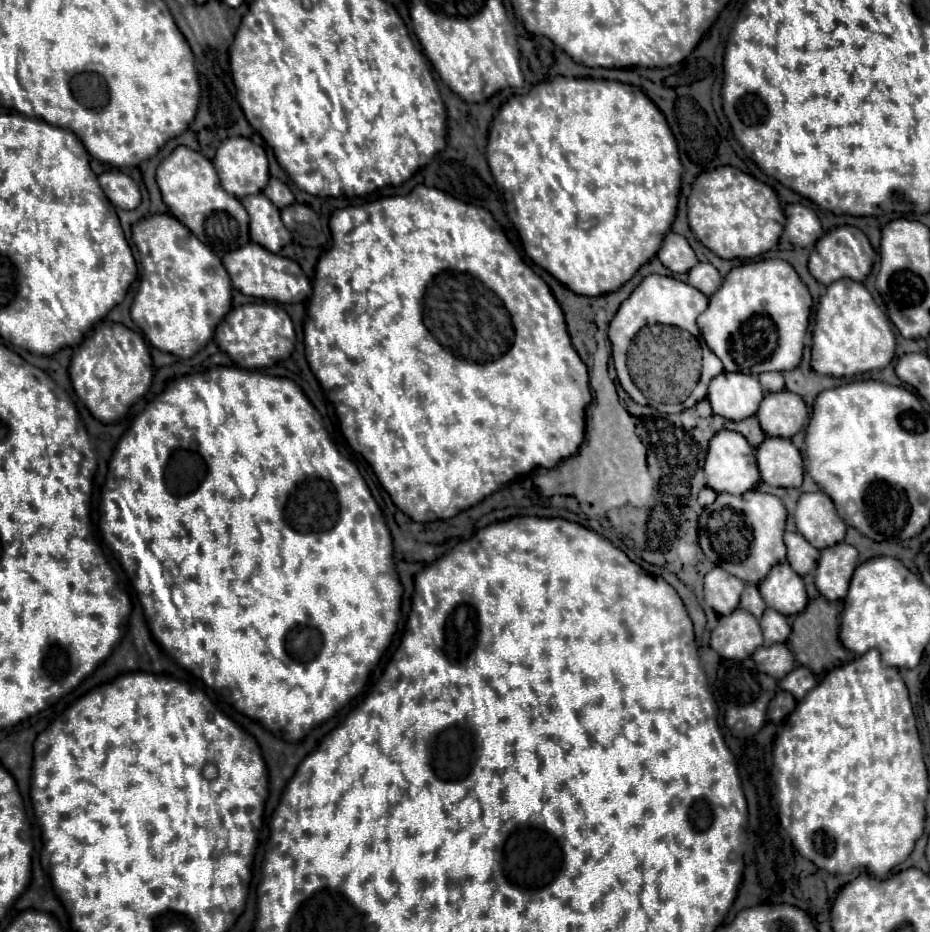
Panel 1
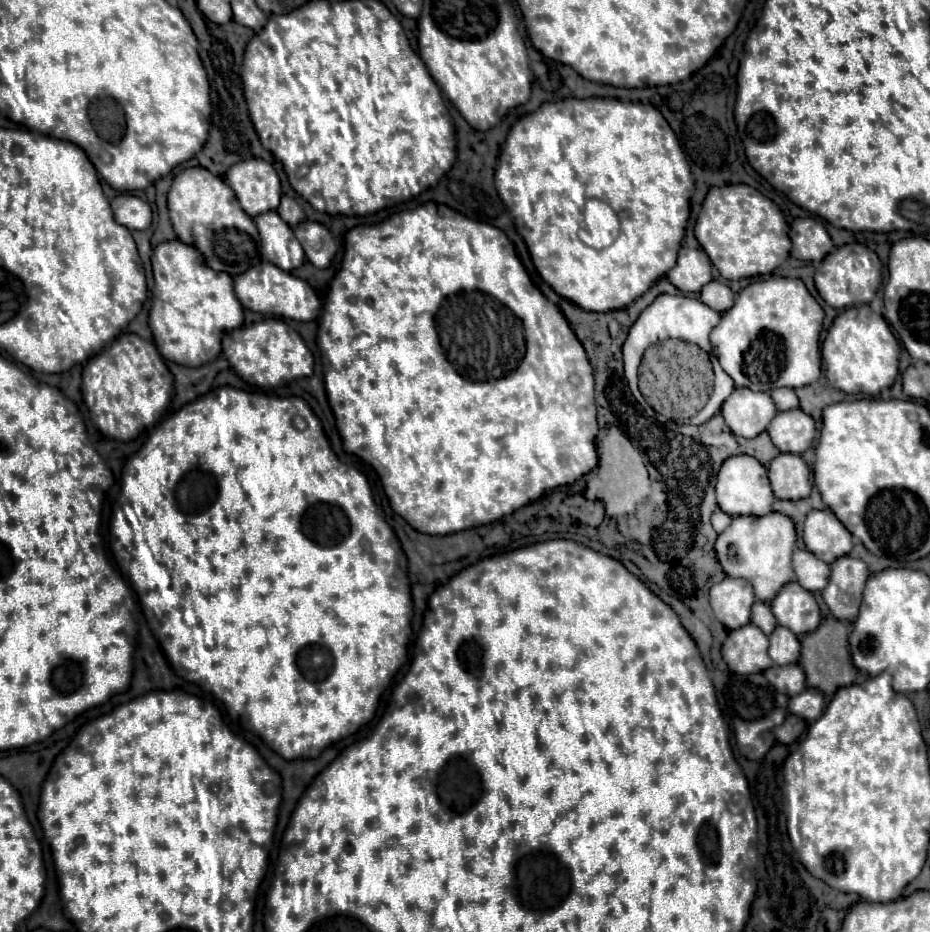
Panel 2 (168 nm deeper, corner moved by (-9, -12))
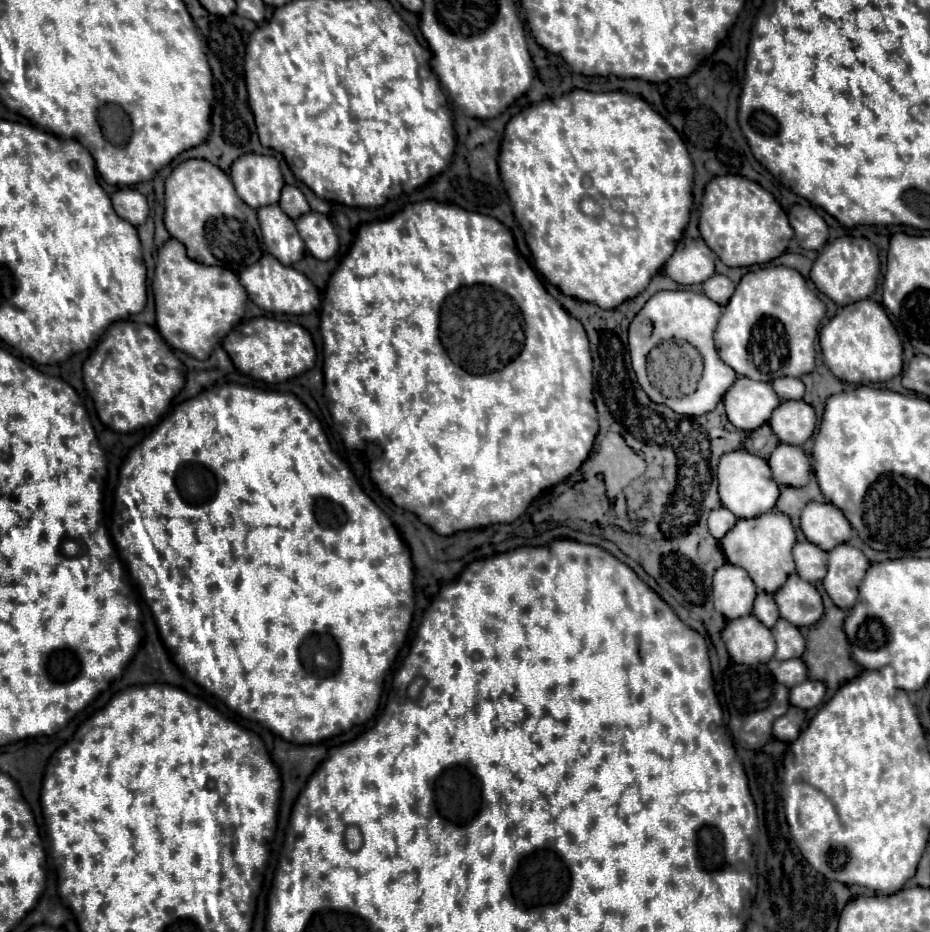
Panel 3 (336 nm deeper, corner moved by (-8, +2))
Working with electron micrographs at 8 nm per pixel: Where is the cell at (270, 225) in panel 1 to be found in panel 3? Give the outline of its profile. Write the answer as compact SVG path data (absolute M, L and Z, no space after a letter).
M274 204L258 210L266 250L284 266L298 262L304 256L304 242L300 240L294 222Z

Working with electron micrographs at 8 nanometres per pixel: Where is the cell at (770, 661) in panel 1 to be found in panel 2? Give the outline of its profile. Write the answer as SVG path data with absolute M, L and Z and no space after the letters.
M799 664L771 666L763 674L775 686L775 690L785 692L787 696L793 696L793 694L799 694L801 690L805 690L805 674L799 668Z

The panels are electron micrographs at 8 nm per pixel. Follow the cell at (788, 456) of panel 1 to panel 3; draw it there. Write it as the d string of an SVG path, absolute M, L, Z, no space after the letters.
M780 444L768 458L768 466L772 468L774 480L778 484L794 488L806 486L812 472L810 460L806 458L804 450L792 444Z

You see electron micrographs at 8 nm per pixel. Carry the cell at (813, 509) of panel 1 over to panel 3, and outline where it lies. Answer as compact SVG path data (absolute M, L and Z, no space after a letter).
M808 502L800 516L800 528L808 542L824 548L826 552L836 544L848 542L852 536L852 526L846 516L828 502Z

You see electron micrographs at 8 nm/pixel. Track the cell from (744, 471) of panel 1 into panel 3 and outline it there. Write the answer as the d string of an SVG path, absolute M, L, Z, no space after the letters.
M736 450L720 458L718 494L720 494L722 506L728 508L736 518L752 518L752 516L770 512L776 506L780 490L778 490L776 480L772 480L772 472L764 458L754 456L746 450Z

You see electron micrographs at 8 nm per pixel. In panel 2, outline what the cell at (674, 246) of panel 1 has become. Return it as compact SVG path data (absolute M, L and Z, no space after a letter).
M681 246L677 264L667 272L667 278L683 292L699 292L707 282L711 282L711 268L699 250Z

